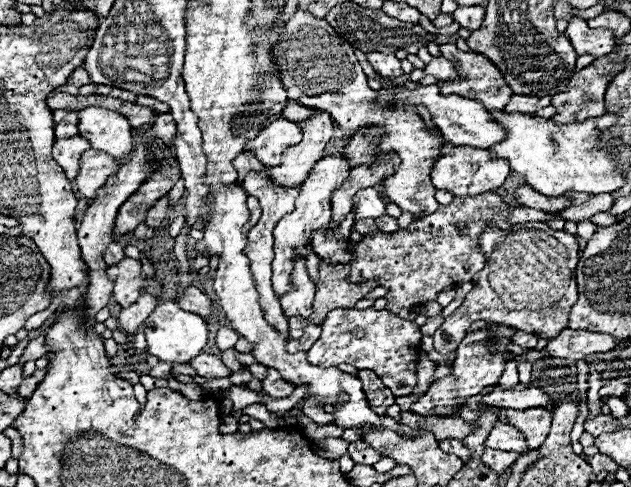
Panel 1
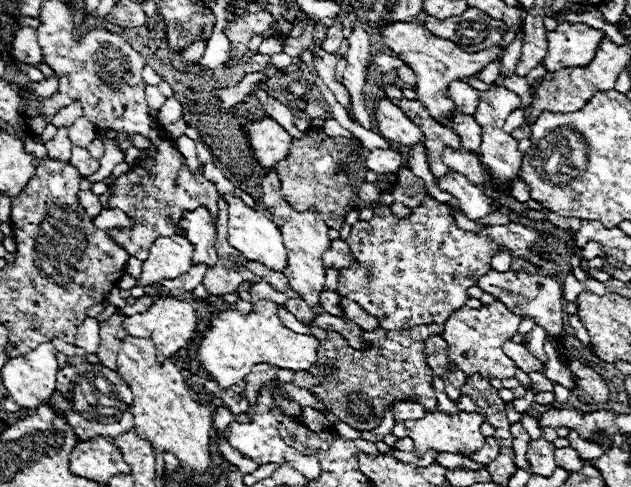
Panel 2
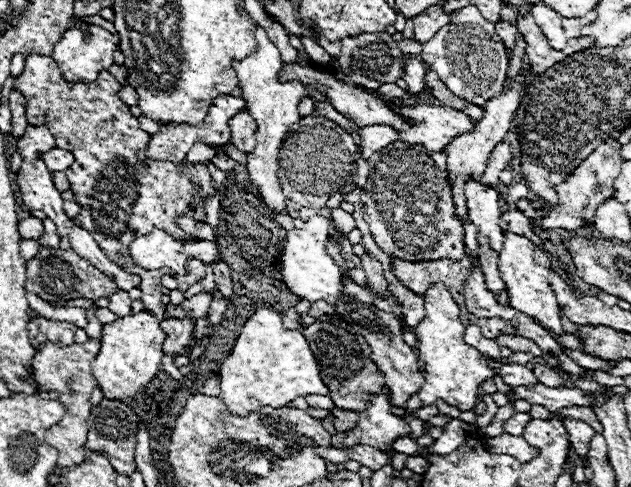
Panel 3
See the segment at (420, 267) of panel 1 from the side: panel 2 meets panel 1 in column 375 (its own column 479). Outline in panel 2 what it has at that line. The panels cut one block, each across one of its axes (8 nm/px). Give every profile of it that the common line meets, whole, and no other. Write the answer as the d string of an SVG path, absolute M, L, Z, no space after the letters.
M430 194L418 208L412 208L408 218L396 218L390 206L374 208L374 216L369 221L358 221L351 227L350 238L346 240L350 250L356 254L356 262L350 268L340 270L338 278L338 294L358 302L366 312L372 312L376 320L380 320L382 328L414 328L420 324L444 324L452 312L464 306L468 300L466 290L478 284L478 278L490 270L490 258L498 250L508 250L514 256L520 256L536 266L548 262L548 252L538 248L542 240L546 240L546 232L536 228L526 228L522 224L506 224L506 226L488 226L480 234L472 234L460 230L448 212L448 206L436 202Z

